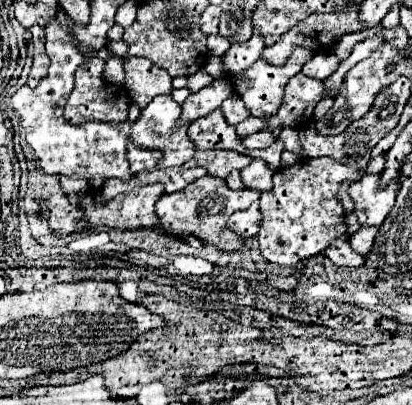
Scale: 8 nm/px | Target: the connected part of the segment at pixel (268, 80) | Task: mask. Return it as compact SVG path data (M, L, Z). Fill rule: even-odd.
M297 47L297 49L291 53L289 61L287 61L285 65L281 65L281 67L269 65L267 61L259 59L259 61L255 61L251 67L247 67L245 71L241 71L239 75L229 75L227 79L229 79L229 83L233 85L235 95L239 95L239 99L243 99L245 107L251 111L253 117L269 117L269 115L273 115L273 113L279 109L279 105L283 103L283 91L285 91L287 81L301 71L301 67L305 65L305 61L309 61L311 55L313 55L311 51Z

